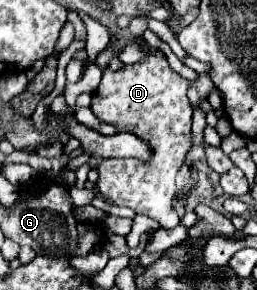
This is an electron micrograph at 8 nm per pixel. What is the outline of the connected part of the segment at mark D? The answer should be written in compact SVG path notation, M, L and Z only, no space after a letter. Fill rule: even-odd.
M135 36L133 44L137 44L143 52L145 58L141 62L135 64L125 64L121 70L113 72L113 70L105 70L101 84L97 86L97 90L91 94L91 110L97 118L101 118L103 122L115 126L119 132L131 132L135 134L139 140L143 140L149 148L151 148L151 158L147 162L137 160L137 158L109 158L105 162L99 164L97 172L99 172L99 190L101 194L105 194L107 198L111 198L117 206L127 206L131 210L135 210L137 214L145 214L153 220L159 220L163 228L175 228L179 222L177 212L171 208L171 202L175 198L175 174L179 172L179 168L183 166L183 160L187 156L187 152L193 146L193 136L191 136L191 116L193 116L193 108L191 102L187 98L187 90L189 90L189 80L185 80L181 74L177 74L165 54L159 48L151 48L143 38Z

